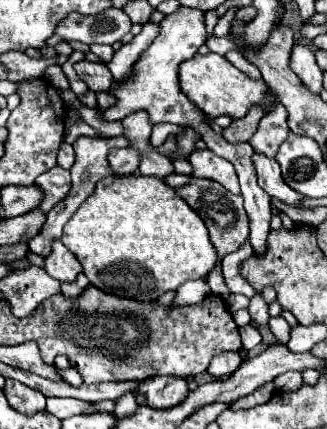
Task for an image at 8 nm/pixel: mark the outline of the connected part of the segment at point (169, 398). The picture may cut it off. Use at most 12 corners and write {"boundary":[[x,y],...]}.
{"boundary":[[145,380],[139,390],[151,408],[173,408],[189,394],[187,380]]}

